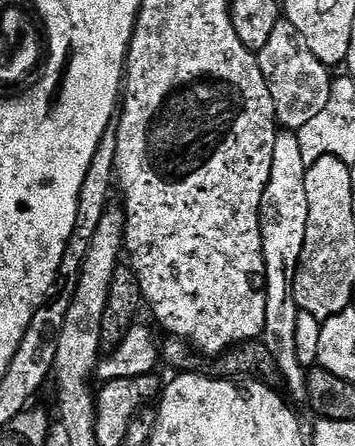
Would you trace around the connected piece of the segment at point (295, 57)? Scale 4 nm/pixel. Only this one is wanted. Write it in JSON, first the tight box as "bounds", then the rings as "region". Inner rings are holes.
{"bounds":[257,21,332,132],"region":[[[281,21],[273,29],[265,49],[257,52],[259,68],[273,97],[275,118],[280,128],[297,132],[308,124],[329,102],[332,72],[304,45],[292,23]]]}

